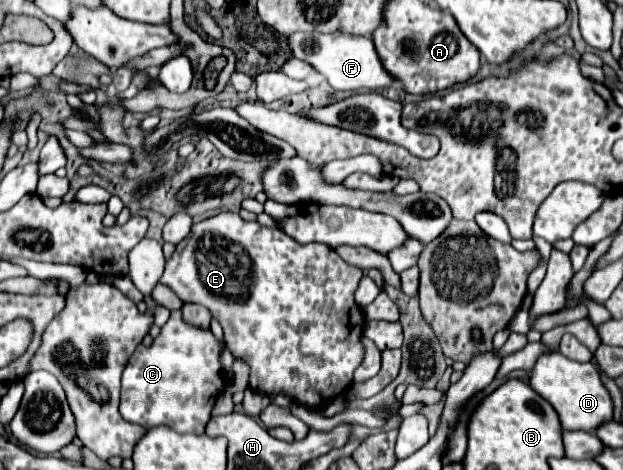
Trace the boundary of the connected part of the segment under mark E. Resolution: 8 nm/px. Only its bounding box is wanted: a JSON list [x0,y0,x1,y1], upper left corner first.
[160,213,364,411]

